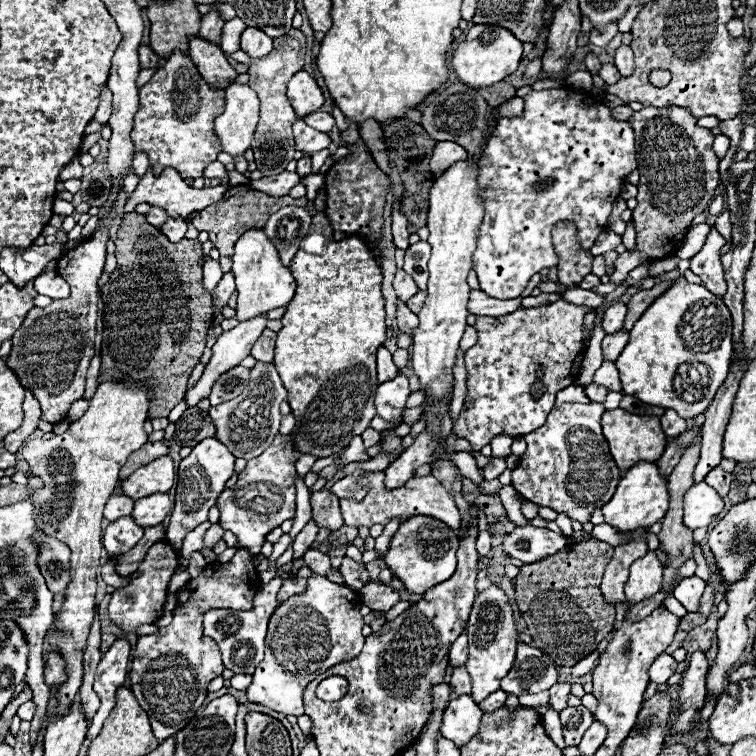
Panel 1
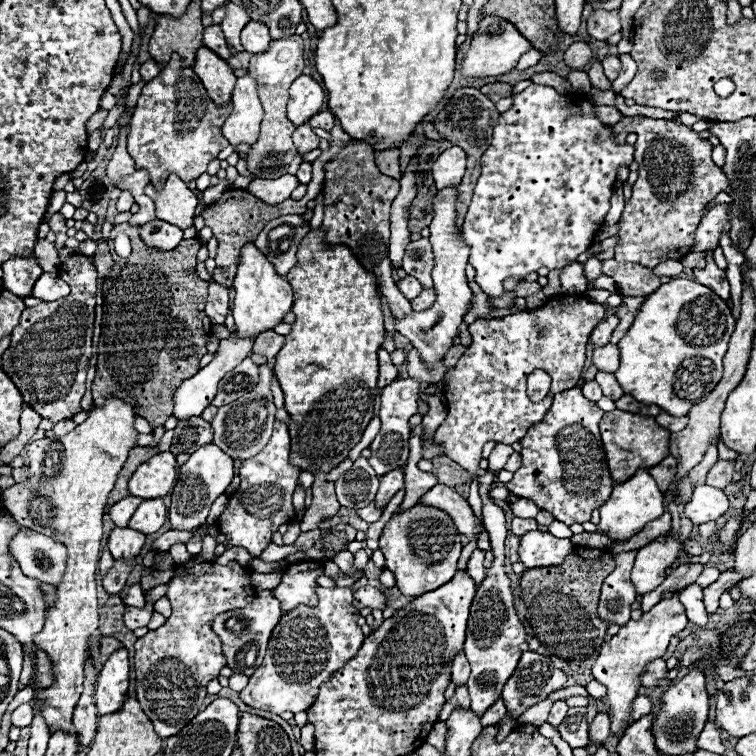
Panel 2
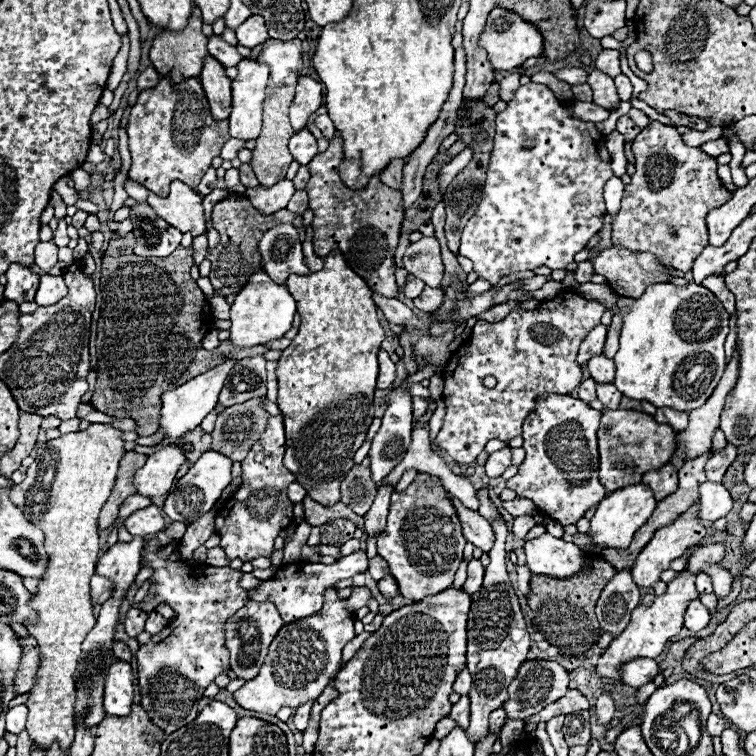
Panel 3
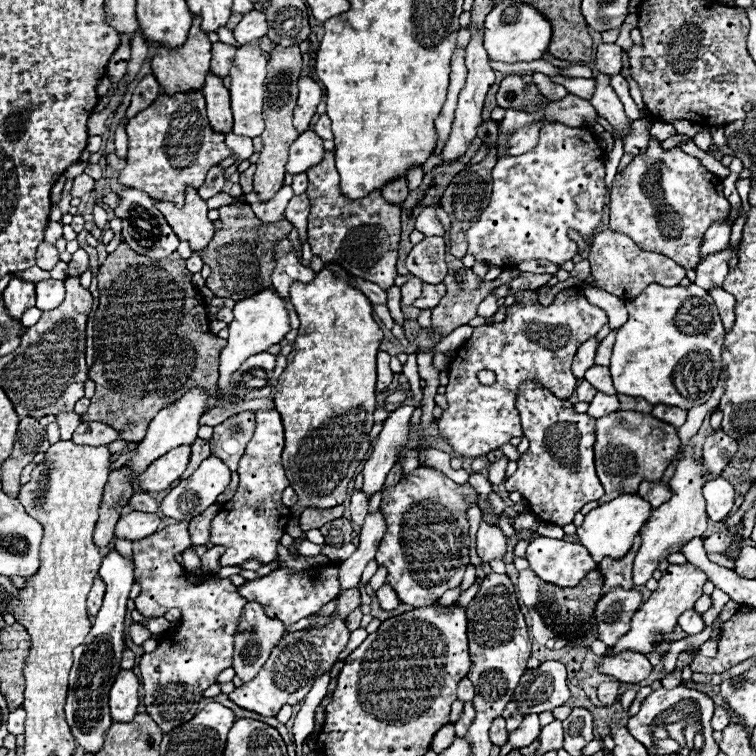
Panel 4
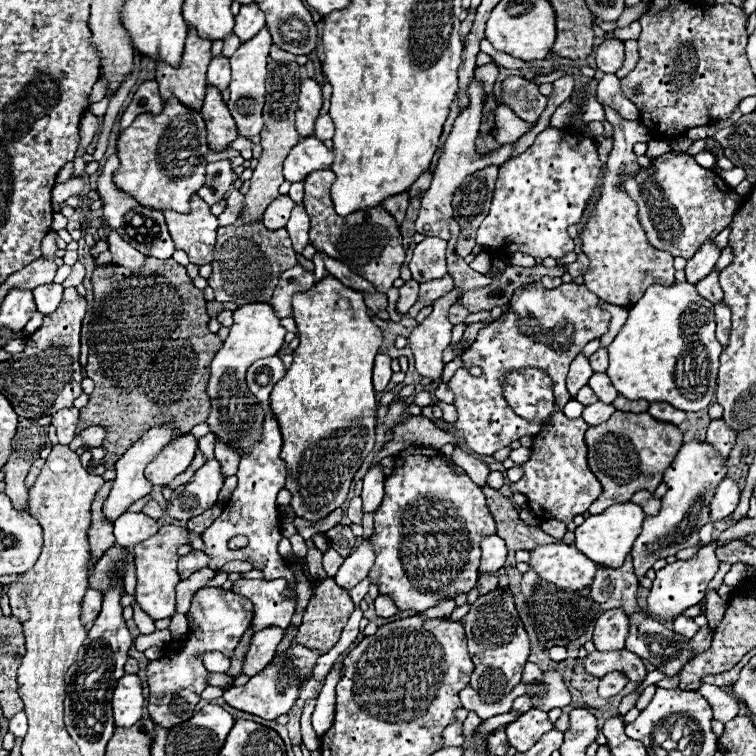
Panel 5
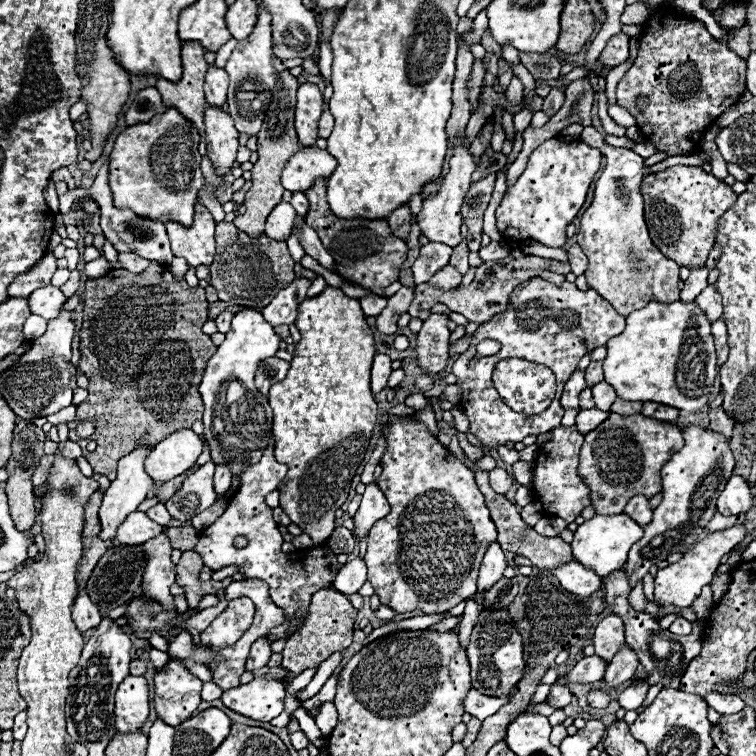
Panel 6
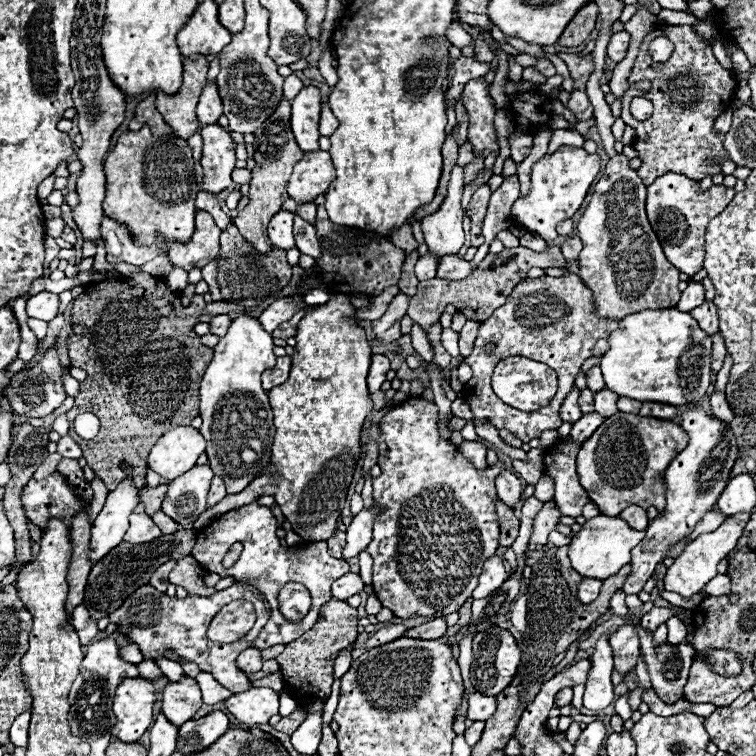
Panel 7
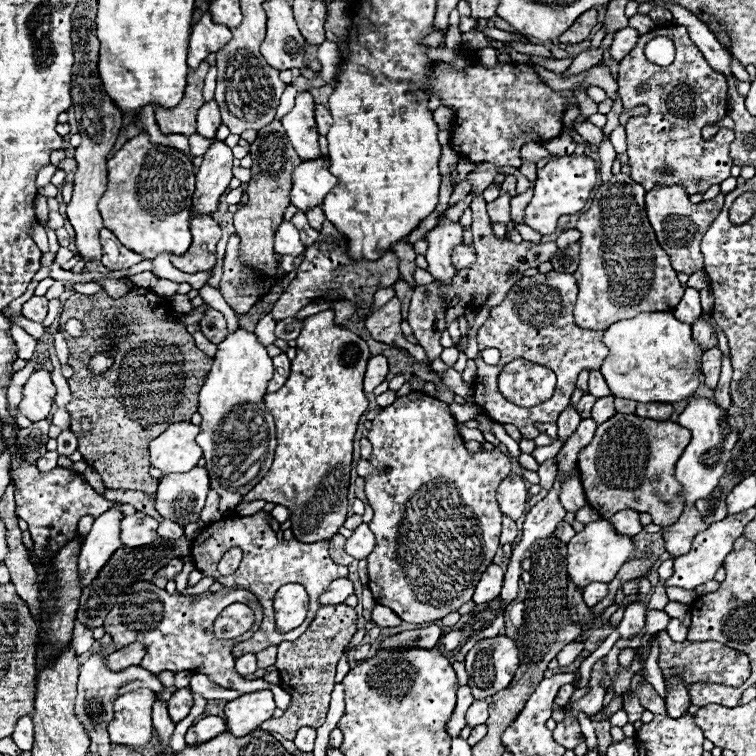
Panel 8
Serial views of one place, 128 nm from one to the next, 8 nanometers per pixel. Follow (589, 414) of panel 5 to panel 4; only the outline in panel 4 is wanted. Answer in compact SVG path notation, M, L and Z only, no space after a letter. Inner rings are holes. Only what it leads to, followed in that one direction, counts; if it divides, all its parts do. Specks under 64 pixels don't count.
M596 392L596 398L590 402L588 414L592 414L594 418L602 418L604 414L616 412L620 408L618 396L616 394L604 394L604 392Z

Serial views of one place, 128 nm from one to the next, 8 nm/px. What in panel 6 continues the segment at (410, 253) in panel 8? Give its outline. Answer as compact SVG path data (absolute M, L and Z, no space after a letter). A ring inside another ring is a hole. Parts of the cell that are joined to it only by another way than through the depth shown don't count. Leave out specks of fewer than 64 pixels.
M402 204L394 212L390 212L388 224L390 224L392 234L396 234L398 238L406 240L408 230L410 230L410 208L408 208L408 204Z

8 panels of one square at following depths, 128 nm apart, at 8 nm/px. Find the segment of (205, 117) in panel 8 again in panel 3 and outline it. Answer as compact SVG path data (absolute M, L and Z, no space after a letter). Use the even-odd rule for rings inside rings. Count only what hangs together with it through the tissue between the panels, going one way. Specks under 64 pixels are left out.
M210 36L208 38L208 52L210 56L214 56L224 68L230 68L230 66L238 66L238 62L242 60L242 56L238 54L236 46L230 46L228 42L224 42L220 36Z

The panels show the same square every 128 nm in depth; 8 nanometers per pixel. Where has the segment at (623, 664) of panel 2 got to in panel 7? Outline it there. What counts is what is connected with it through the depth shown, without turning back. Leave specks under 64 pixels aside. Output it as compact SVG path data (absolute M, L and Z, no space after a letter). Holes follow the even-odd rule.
M750 514L728 516L718 530L714 530L714 532L710 532L710 534L702 534L702 536L698 536L696 540L692 540L692 542L684 548L684 552L674 560L674 564L668 568L668 572L666 572L666 576L664 576L664 588L670 590L670 592L680 594L682 598L690 598L690 596L702 592L704 586L716 576L716 566L718 566L718 562L720 562L722 558L726 558L726 556L734 550L738 538L744 534L744 526L746 526L748 520L750 520Z

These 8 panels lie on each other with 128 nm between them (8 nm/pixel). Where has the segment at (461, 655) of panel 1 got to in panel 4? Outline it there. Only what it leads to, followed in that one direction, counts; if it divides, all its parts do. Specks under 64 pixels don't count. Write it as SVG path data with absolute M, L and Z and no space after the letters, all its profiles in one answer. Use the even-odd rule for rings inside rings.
M462 678L458 682L458 700L462 702L472 702L472 694L474 694L474 686L468 678Z

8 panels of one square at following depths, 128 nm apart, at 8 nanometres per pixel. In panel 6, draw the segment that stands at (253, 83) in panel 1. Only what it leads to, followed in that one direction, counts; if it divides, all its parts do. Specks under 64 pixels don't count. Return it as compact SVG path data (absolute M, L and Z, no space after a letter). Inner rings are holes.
M282 70L276 72L278 82L272 90L272 102L266 110L264 116L264 124L262 130L258 132L258 162L252 168L252 186L244 196L244 212L236 216L234 224L236 228L244 230L250 236L260 236L264 232L264 222L268 218L268 214L272 212L272 206L276 206L276 202L282 200L282 184L280 184L280 170L284 170L288 158L300 150L300 142L294 130L294 106L296 106L296 90L298 90L298 82L296 78L290 74L290 70Z

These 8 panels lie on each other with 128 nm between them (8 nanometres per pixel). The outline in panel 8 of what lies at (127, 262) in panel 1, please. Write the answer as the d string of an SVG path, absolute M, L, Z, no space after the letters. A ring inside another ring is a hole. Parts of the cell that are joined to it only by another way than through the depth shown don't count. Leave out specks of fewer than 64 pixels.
M134 286L128 294L120 298L110 298L108 292L102 288L100 292L90 296L72 294L64 302L64 312L60 316L60 322L64 324L70 318L78 318L84 324L84 336L80 338L66 336L70 348L68 364L74 368L74 376L68 378L72 390L72 402L68 404L68 412L72 414L70 430L80 438L78 452L84 456L88 466L102 476L106 488L110 490L142 490L146 494L154 494L158 488L158 480L150 478L148 474L150 440L162 434L170 424L190 422L192 414L198 410L198 392L200 386L204 384L208 370L212 368L212 358L196 348L192 334L186 332L186 324L168 320L170 312L172 312L172 302L168 298L162 298L138 286ZM100 352L108 352L114 358L114 364L102 374L92 374L88 370L88 362L92 356ZM80 418L90 418L92 422L90 432L84 434L84 430L80 428Z

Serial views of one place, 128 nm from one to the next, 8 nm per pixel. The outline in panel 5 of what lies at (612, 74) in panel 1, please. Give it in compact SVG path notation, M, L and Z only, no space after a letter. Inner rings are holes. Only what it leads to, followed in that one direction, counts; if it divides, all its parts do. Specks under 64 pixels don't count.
M618 38L604 40L596 50L596 64L598 70L606 74L614 74L624 62L624 42Z

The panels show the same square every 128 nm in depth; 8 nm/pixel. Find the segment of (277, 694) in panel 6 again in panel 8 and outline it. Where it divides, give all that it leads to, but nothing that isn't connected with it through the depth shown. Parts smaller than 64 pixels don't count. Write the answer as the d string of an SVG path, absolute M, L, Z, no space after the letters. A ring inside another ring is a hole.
M258 690L230 700L224 708L228 732L234 736L246 736L254 732L262 722L270 720L276 710L270 690Z

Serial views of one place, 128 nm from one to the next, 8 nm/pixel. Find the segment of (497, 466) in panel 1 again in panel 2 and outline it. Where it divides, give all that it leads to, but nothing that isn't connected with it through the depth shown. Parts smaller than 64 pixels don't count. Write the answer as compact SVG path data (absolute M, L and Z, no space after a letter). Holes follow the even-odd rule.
M486 472L482 476L478 476L480 480L480 496L482 496L482 514L484 514L484 528L490 534L490 542L492 542L492 552L494 552L494 564L492 568L488 568L488 574L484 578L484 582L480 584L476 598L472 602L472 610L470 610L470 620L468 620L468 632L466 632L466 642L464 642L464 652L470 660L472 666L472 674L466 682L468 690L470 690L470 709L476 714L484 714L484 710L488 710L488 706L492 706L492 702L496 702L496 698L500 698L502 694L502 686L504 682L512 676L512 670L516 670L518 660L520 660L520 644L526 638L524 626L520 624L516 610L514 610L514 598L512 598L512 590L510 590L510 580L504 572L504 540L508 536L508 526L504 520L504 510L500 506L496 506L492 502L492 498L488 496L488 490L492 488L492 480L496 478L496 472Z

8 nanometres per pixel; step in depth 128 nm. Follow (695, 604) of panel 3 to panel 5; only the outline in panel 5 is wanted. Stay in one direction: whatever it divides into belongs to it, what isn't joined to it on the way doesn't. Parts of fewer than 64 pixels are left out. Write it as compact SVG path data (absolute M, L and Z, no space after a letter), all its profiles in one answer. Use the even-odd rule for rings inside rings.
M680 614L680 618L674 620L674 632L676 632L676 634L682 634L682 636L686 636L686 638L692 638L698 630L700 630L700 626L698 626L692 618L688 618L688 616L684 616L684 614Z

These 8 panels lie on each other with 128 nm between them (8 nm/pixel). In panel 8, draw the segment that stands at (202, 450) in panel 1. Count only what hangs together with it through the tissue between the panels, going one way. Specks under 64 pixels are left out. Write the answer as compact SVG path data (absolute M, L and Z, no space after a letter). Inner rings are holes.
M196 466L186 474L168 474L158 484L156 510L180 526L198 522L208 488L210 478L206 468Z

